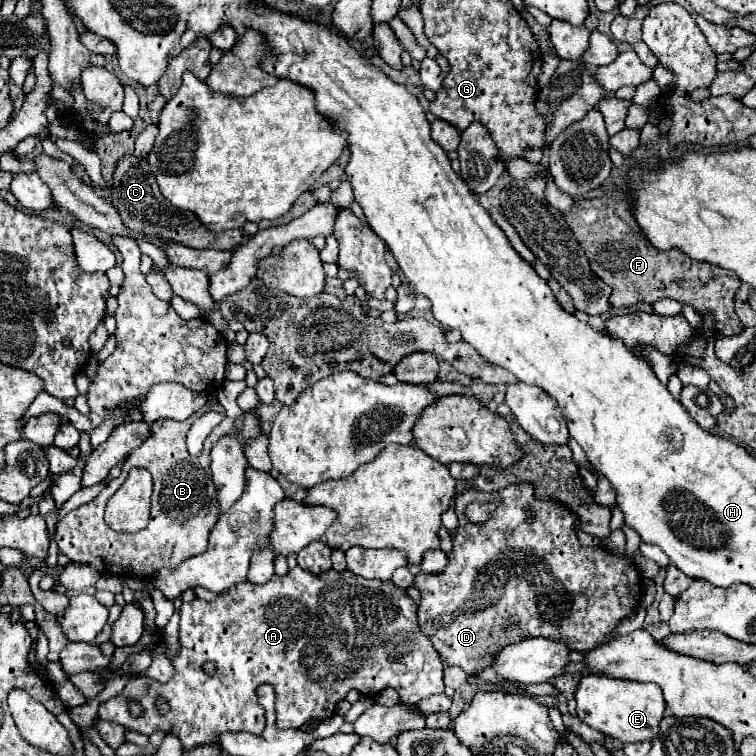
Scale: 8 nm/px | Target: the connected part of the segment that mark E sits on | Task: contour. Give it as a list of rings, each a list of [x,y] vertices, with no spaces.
[[[586,674],[580,678],[576,692],[576,714],[588,726],[600,730],[602,734],[626,744],[626,742],[642,742],[652,740],[658,734],[658,724],[664,716],[664,696],[656,684],[632,682],[632,680],[616,680],[600,674]]]

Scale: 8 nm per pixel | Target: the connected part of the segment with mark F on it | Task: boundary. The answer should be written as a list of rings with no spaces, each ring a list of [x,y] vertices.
[[[576,198],[574,206],[564,212],[576,242],[584,248],[592,272],[602,278],[610,288],[610,304],[628,308],[638,302],[654,304],[660,298],[672,298],[680,304],[692,306],[700,316],[710,314],[714,328],[722,336],[736,336],[744,332],[744,324],[736,316],[734,298],[740,288],[740,278],[730,270],[696,262],[680,250],[662,252],[648,244],[640,226],[632,218],[626,200],[616,198]]]

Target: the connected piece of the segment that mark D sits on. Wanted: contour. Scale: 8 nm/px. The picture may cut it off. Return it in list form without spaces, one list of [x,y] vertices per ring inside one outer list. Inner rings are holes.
[[[530,482],[506,486],[498,492],[480,492],[476,488],[464,490],[464,494],[454,500],[458,528],[450,532],[454,546],[448,554],[446,568],[434,574],[420,572],[414,578],[414,588],[422,594],[418,604],[420,630],[430,638],[444,664],[460,666],[468,676],[476,676],[478,672],[492,668],[492,658],[496,658],[500,646],[508,646],[508,642],[520,642],[524,638],[544,636],[566,642],[574,650],[592,650],[594,646],[606,642],[616,624],[624,616],[632,614],[640,602],[642,580],[634,562],[602,548],[580,546],[574,530],[576,514],[560,502],[538,500],[532,494],[534,486]],[[476,500],[500,500],[494,516],[482,526],[472,524],[464,516],[466,506]],[[528,508],[534,508],[534,522],[528,522],[526,518]]]

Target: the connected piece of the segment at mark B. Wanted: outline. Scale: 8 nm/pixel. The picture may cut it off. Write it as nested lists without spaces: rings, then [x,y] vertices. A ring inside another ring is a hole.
[[[206,404],[196,414],[192,414],[192,418],[184,422],[172,422],[170,418],[154,422],[152,436],[148,438],[148,442],[140,444],[136,450],[132,450],[132,454],[128,454],[120,476],[110,480],[110,484],[102,490],[102,494],[98,494],[92,502],[68,512],[58,522],[56,544],[60,546],[60,552],[68,556],[70,562],[88,564],[96,568],[100,574],[108,576],[148,578],[160,568],[176,568],[186,558],[192,558],[206,550],[208,534],[218,520],[216,488],[210,472],[210,450],[216,440],[240,430],[240,426],[232,418],[224,416],[224,420],[206,438],[202,454],[198,458],[192,458],[186,450],[186,434],[192,422],[202,414],[210,412],[212,406],[216,412],[224,414],[224,408],[220,404]],[[132,466],[146,468],[152,474],[154,492],[152,492],[152,514],[148,526],[140,532],[128,534],[108,528],[108,524],[104,522],[104,508],[112,496],[112,490],[118,490],[122,486]]]

